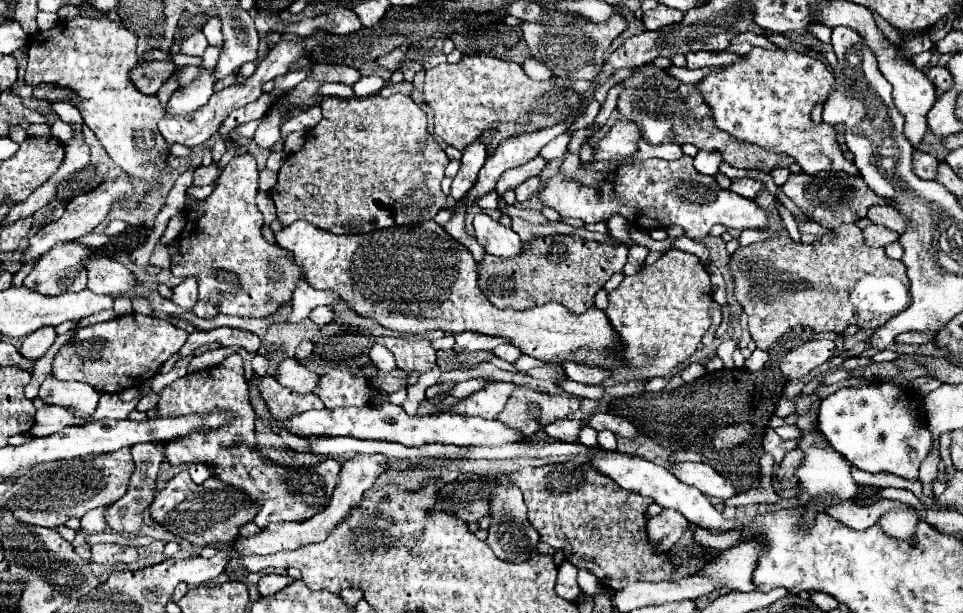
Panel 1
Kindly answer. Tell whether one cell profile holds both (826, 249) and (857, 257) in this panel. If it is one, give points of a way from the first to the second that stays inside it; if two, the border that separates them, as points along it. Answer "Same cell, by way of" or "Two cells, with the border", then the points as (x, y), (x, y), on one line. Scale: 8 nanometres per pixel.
Same cell, by way of (843, 249)

